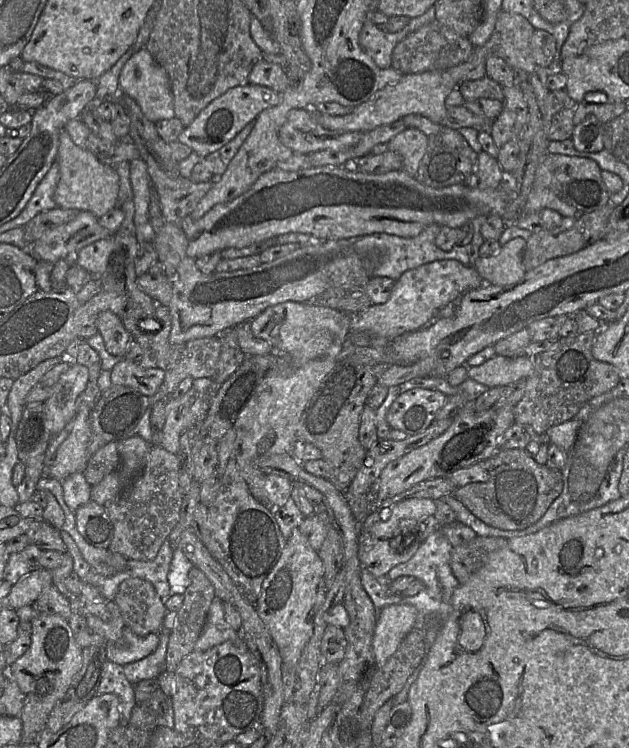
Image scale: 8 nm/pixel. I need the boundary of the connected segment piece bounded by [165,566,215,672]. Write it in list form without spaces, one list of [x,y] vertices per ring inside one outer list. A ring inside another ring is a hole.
[[[193,566],[189,571],[190,585],[185,590],[183,604],[170,632],[165,670],[175,672],[182,659],[194,651],[215,596],[215,589],[206,575]]]

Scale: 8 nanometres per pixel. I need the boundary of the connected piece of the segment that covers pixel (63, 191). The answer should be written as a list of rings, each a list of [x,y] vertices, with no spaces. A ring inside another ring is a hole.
[[[66,129],[59,136],[56,157],[60,178],[54,192],[58,207],[88,211],[100,218],[118,206],[119,176],[109,165],[102,164],[91,152],[77,146]]]

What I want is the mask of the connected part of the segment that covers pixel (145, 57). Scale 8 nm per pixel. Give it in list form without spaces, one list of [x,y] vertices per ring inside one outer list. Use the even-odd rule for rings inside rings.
[[[145,48],[135,52],[125,63],[120,73],[119,86],[120,91],[136,101],[144,116],[151,122],[175,117],[169,76]]]

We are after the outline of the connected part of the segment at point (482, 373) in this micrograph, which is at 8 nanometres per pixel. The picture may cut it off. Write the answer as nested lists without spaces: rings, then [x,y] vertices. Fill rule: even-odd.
[[[494,355],[479,366],[469,366],[468,377],[486,387],[505,387],[522,378],[528,378],[534,371],[533,358],[527,356],[505,357]]]

